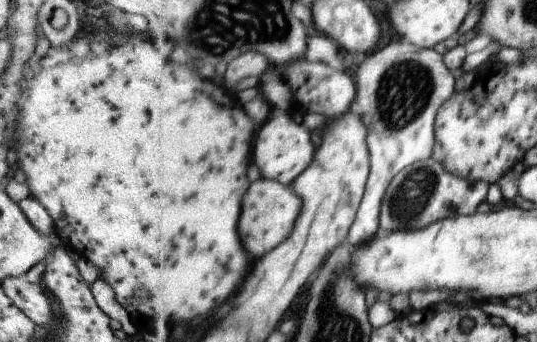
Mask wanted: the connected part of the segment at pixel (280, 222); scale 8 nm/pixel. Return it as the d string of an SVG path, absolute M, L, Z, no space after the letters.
M264 177L252 183L252 187L248 188L248 195L244 195L244 209L238 225L246 251L252 257L264 257L278 247L295 228L302 206L302 198L295 193L295 187L292 185L284 185Z

